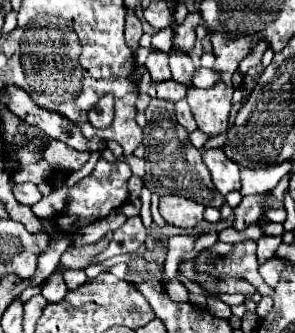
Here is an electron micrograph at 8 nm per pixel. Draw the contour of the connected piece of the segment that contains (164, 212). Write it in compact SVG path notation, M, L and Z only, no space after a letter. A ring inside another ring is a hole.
M163 196L159 202L159 212L165 222L179 228L195 228L199 220L203 220L203 204L183 196Z

